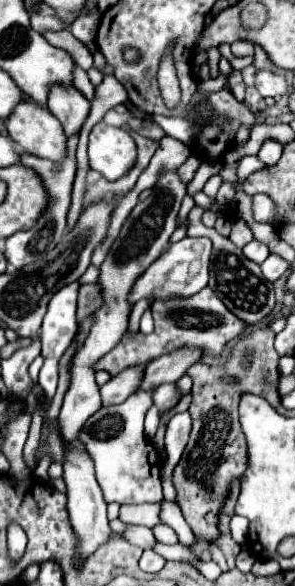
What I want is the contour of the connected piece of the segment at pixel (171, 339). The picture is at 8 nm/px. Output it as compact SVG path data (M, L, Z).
M208 286L188 298L156 300L152 304L152 316L154 316L154 332L152 334L144 336L142 332L132 334L130 330L126 330L122 340L118 342L118 346L112 348L106 356L102 356L94 364L94 370L106 370L108 374L116 376L122 368L152 362L158 356L172 352L174 348L182 348L182 346L200 346L204 352L212 352L218 356L226 342L230 342L232 338L240 336L246 330L246 326L230 310L226 310L226 306L220 302L220 298Z

